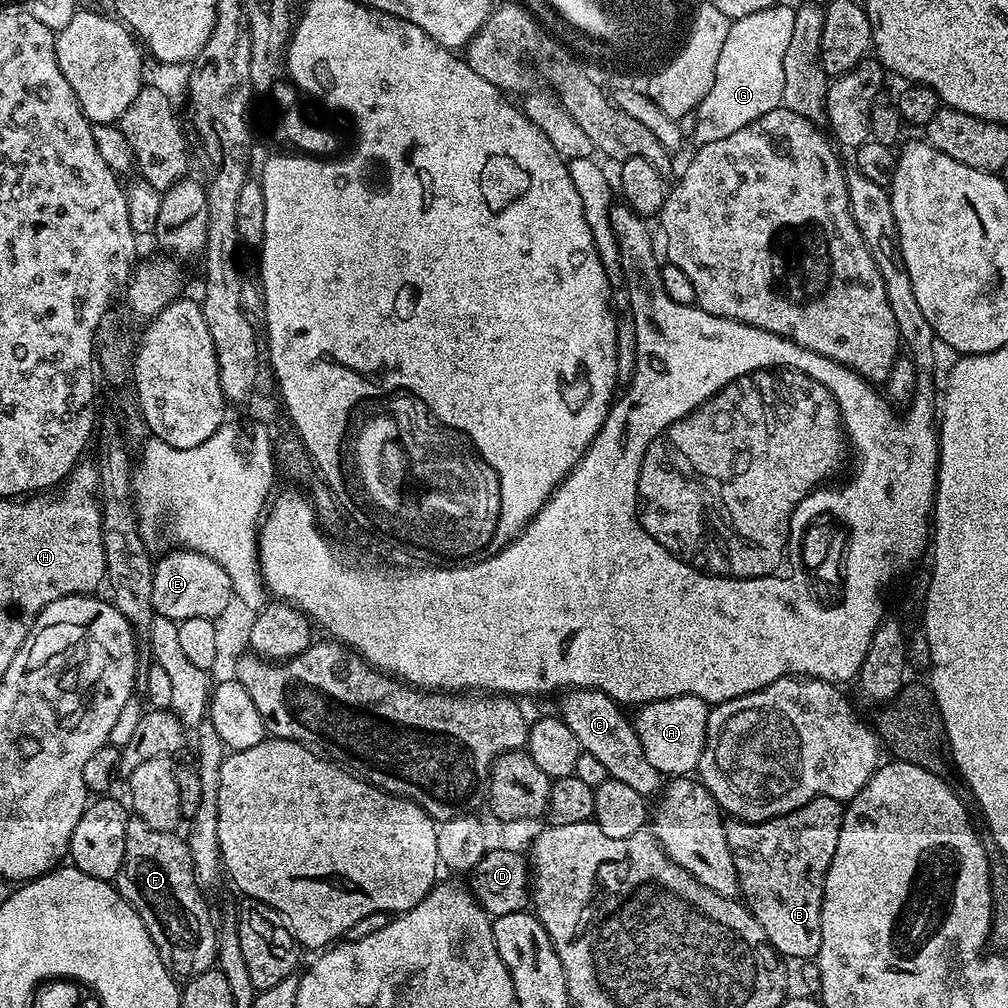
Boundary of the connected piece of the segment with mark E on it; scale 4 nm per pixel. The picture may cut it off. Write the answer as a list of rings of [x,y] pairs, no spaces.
[[[174,550],[155,561],[153,570],[153,610],[174,621],[186,618],[216,620],[233,603],[231,577],[226,570],[204,553]]]

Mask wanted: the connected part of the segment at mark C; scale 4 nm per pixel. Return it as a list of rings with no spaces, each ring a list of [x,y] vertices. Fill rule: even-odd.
[[[574,688],[565,691],[560,698],[558,715],[566,722],[566,726],[570,726],[574,738],[578,738],[581,752],[594,754],[594,758],[606,766],[611,779],[631,786],[645,798],[655,797],[661,791],[660,772],[654,770],[654,765],[646,758],[646,750],[642,750],[636,725],[629,717],[628,720],[624,717],[625,709],[621,705],[610,699],[605,692],[593,688]]]

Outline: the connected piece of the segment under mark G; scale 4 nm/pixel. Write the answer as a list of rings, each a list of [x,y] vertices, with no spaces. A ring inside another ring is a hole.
[[[774,2],[764,10],[748,14],[745,18],[733,21],[727,30],[726,40],[722,44],[722,51],[718,56],[718,65],[715,70],[714,86],[706,94],[706,98],[699,104],[695,114],[697,116],[696,132],[693,141],[697,145],[709,144],[727,135],[734,134],[743,126],[756,121],[770,110],[781,107],[785,92],[785,71],[783,63],[794,32],[795,9],[789,5]]]

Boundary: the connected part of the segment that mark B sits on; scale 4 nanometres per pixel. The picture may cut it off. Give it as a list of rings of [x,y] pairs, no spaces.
[[[819,796],[790,814],[762,822],[732,818],[725,823],[726,842],[734,858],[734,870],[738,870],[739,895],[758,926],[762,926],[772,949],[789,961],[813,959],[822,946],[822,894],[826,886],[826,870],[830,870],[834,850],[838,850],[838,834],[842,830],[844,810],[845,805],[841,801]]]

